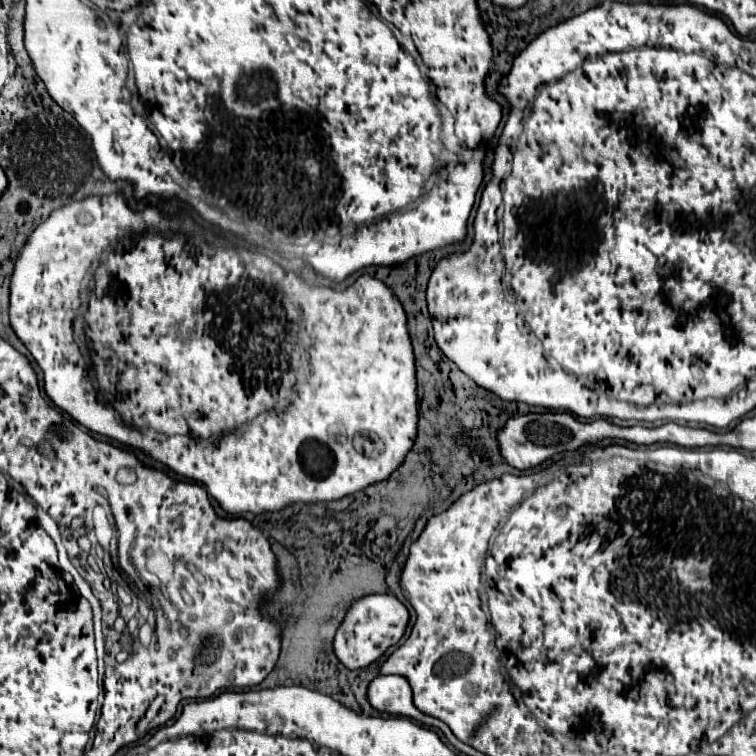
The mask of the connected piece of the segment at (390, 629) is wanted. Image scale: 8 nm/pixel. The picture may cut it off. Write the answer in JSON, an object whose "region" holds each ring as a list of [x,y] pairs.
{"region":[[[371,594],[361,598],[361,602],[353,604],[353,610],[345,616],[341,630],[337,630],[337,638],[333,642],[337,658],[349,668],[359,670],[375,662],[385,654],[385,650],[401,640],[405,628],[409,624],[409,610],[403,602],[399,602],[391,594]]]}

